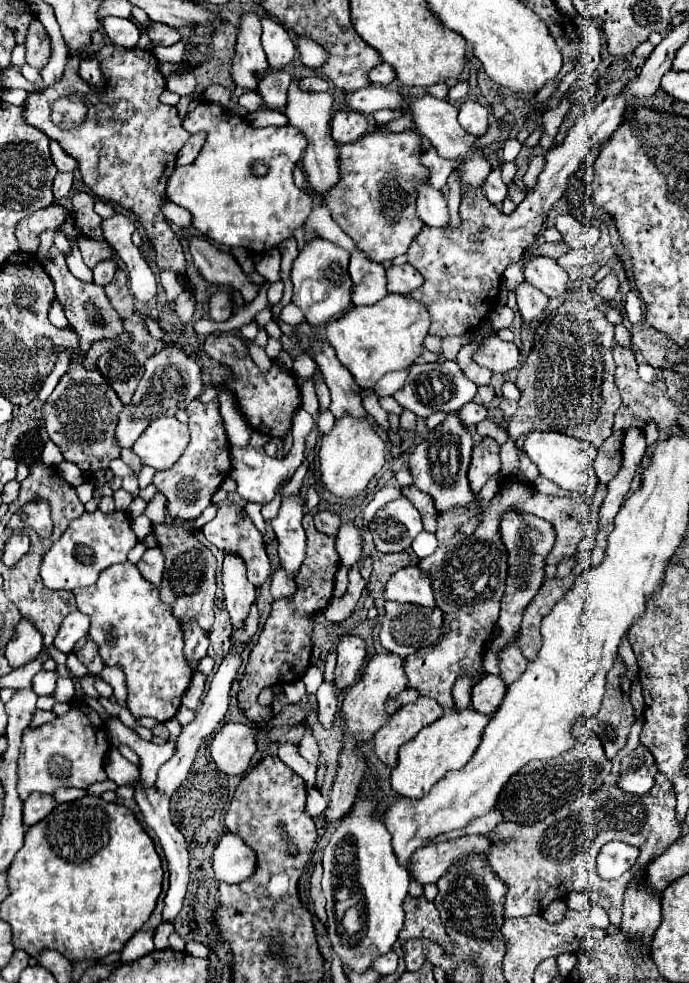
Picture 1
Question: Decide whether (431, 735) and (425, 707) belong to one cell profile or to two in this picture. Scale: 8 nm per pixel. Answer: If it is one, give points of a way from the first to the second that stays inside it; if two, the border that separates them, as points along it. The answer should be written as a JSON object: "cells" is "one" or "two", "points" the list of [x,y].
{"cells":"two","points":[[392,768],[396,767],[401,747],[406,745],[406,742],[413,740],[418,735],[418,732],[421,732],[426,726],[442,718],[445,711]]}

